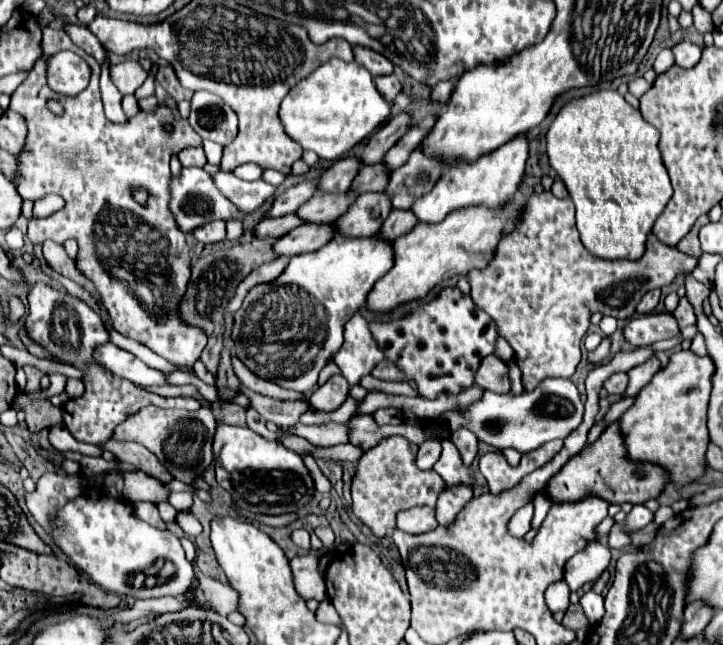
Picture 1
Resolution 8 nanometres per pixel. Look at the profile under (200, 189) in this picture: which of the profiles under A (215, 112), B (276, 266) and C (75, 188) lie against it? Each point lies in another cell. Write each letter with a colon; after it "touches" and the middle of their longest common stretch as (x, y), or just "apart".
A: apart
B: apart
C: touches (170, 210)

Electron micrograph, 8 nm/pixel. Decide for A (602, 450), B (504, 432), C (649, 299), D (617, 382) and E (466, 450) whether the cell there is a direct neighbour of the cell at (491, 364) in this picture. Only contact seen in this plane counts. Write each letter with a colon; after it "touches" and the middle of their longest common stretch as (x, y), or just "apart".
A: apart
B: touches (496, 393)
C: apart
D: apart
E: apart

